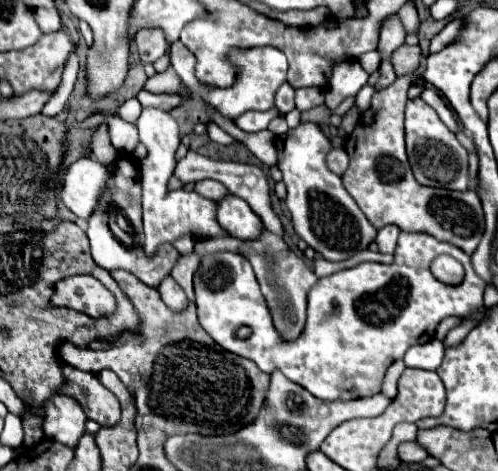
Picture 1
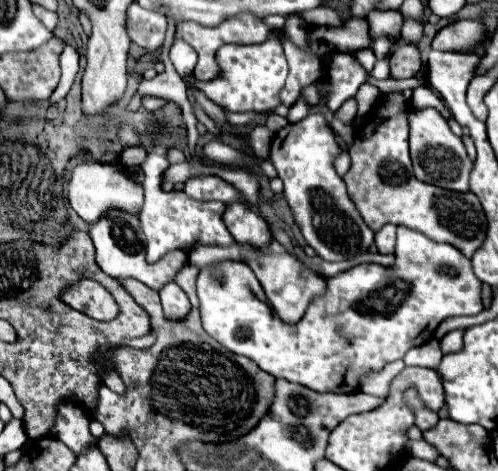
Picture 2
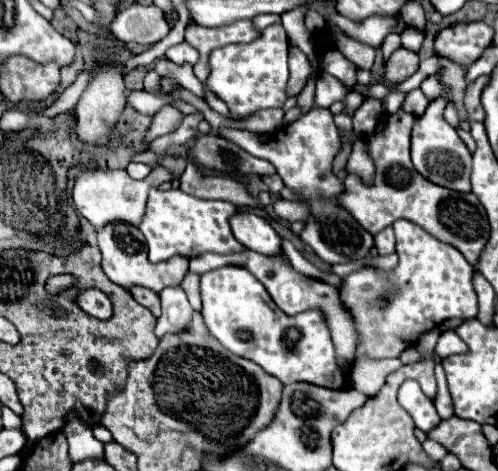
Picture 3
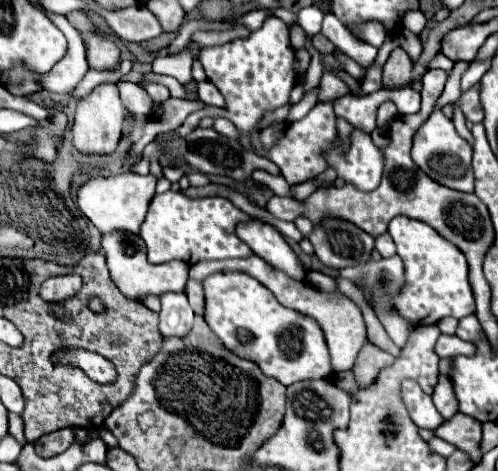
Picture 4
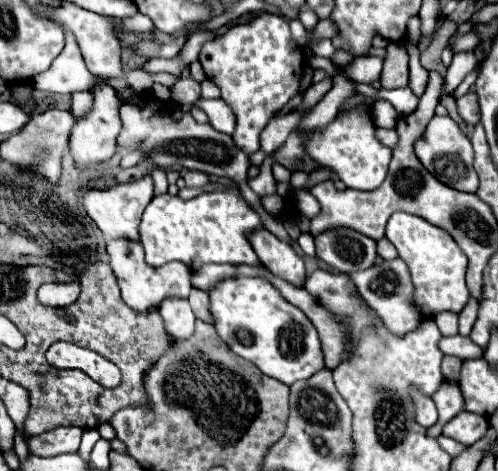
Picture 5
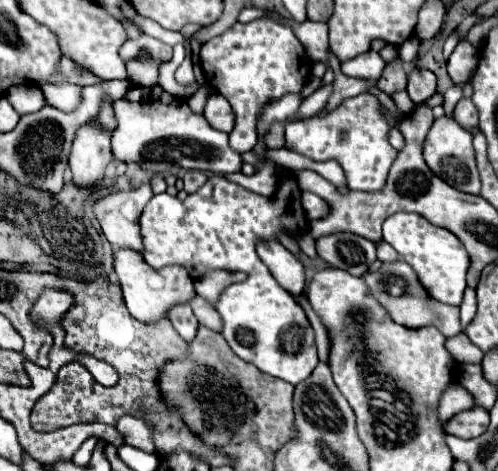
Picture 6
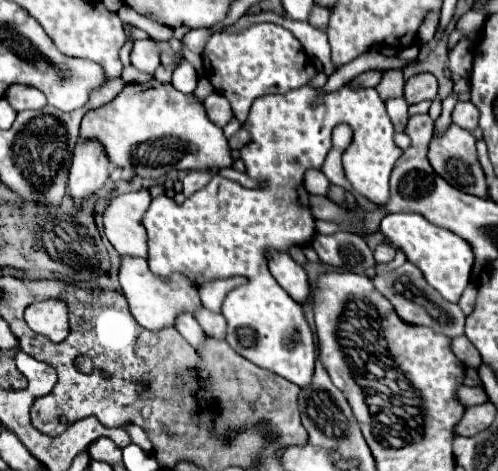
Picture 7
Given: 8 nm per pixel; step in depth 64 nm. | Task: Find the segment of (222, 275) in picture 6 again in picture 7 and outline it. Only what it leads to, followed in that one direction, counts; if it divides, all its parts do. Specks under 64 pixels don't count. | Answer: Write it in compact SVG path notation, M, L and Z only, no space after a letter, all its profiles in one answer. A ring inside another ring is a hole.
M237 276L228 278L228 280L216 280L216 282L208 282L204 286L198 288L200 298L204 308L208 308L210 312L220 312L222 308L222 300L232 289L245 284L245 277Z

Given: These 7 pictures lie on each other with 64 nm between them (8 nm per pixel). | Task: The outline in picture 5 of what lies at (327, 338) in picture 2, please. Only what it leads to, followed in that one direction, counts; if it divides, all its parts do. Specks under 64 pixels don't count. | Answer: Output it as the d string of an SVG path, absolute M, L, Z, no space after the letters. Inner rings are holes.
M394 213L386 224L386 238L396 246L400 258L406 260L412 282L414 282L414 298L422 308L424 316L432 316L442 310L460 312L468 302L468 288L464 282L466 274L466 254L460 250L456 240L446 234L442 228L426 222L420 216L410 216L407 213ZM228 278L220 286L216 286L210 292L210 310L216 318L216 332L220 338L230 346L232 352L236 352L240 358L256 364L262 374L276 378L288 386L292 386L298 380L306 380L312 374L316 374L322 366L322 350L320 350L320 340L316 334L316 328L312 322L288 300L280 296L280 290L266 278Z

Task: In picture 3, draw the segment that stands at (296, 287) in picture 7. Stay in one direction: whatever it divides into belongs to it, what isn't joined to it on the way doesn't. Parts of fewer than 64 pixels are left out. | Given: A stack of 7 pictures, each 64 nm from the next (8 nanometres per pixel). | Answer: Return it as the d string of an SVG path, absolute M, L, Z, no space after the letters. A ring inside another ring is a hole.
M238 210L230 218L230 226L232 226L236 240L240 244L244 244L248 250L260 252L264 256L276 256L278 254L280 258L284 258L288 262L288 256L282 250L282 238L266 220L254 216L254 214L244 214Z

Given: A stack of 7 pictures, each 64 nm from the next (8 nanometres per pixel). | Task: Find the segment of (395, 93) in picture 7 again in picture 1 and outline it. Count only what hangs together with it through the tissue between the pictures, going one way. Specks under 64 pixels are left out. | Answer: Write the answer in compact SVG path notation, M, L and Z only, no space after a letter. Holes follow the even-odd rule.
M402 44L392 52L392 66L396 70L396 76L404 76L410 72L416 72L420 66L420 48Z

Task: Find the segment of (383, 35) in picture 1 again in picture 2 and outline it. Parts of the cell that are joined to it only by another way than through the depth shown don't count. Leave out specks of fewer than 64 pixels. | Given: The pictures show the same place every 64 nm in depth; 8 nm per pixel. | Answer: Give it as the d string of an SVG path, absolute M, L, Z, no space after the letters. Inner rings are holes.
M382 36L382 38L378 38L378 40L372 44L372 50L374 50L374 54L376 54L378 60L382 60L386 54L390 54L390 44L392 44L394 40L398 40L398 36Z

